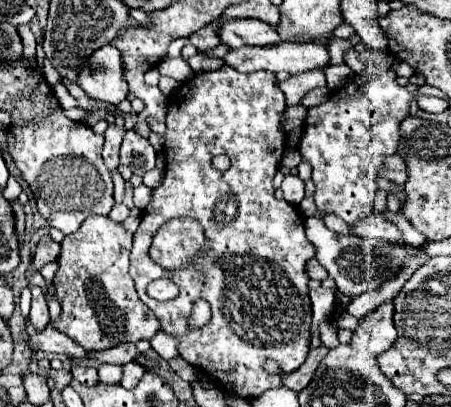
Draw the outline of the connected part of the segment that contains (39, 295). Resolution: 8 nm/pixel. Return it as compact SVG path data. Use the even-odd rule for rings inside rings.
M32 286L32 308L30 308L28 320L32 322L32 326L36 330L44 330L48 326L48 322L50 322L46 298L44 298L44 290L40 286Z

